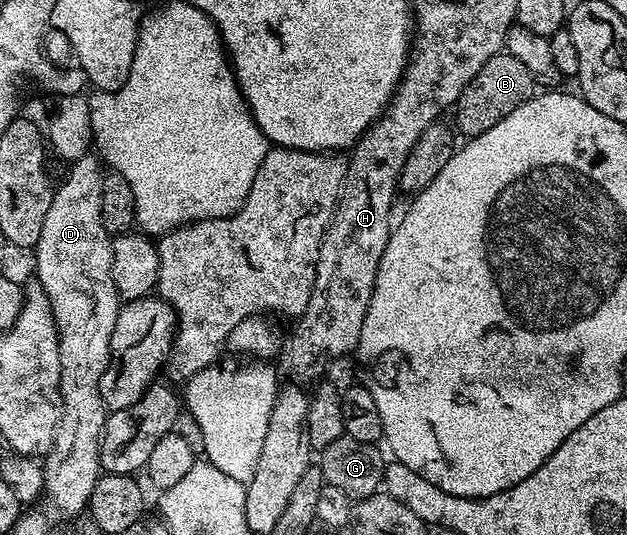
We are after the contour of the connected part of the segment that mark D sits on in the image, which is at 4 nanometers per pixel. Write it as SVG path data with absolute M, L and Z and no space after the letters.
M89 152L69 168L71 170L67 172L66 179L57 183L48 216L44 216L44 228L40 228L40 240L33 247L32 255L34 254L34 266L38 269L37 285L41 286L52 304L60 348L62 419L58 422L54 445L44 458L44 502L50 505L52 513L74 518L81 510L83 513L87 509L92 488L96 488L102 470L102 433L106 431L108 411L98 382L110 363L112 328L116 328L120 299L112 280L112 236L104 228L100 212L100 200L104 192L103 163Z

